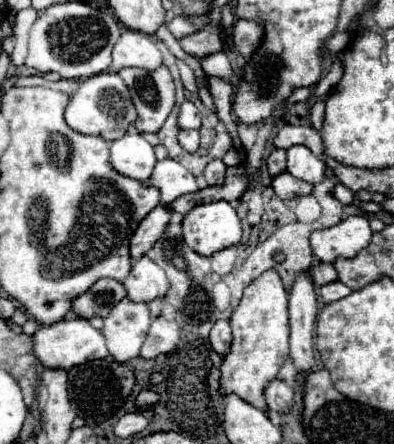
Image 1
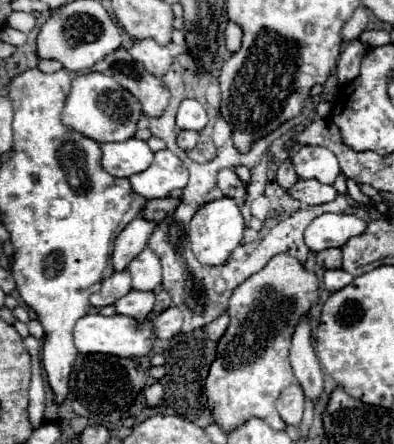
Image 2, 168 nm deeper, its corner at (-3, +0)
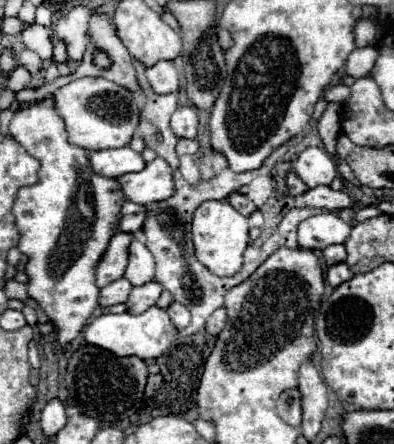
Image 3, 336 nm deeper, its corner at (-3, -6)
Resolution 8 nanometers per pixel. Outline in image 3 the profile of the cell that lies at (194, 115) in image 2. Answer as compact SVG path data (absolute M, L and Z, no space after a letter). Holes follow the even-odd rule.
M182 106L172 114L170 120L172 132L178 138L196 138L196 128L198 128L198 116L196 110L190 106Z

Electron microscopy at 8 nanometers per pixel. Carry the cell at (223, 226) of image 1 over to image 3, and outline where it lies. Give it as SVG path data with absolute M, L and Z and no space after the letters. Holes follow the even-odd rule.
M208 200L198 206L192 222L196 258L216 276L234 276L242 268L242 252L248 246L248 220L226 200Z

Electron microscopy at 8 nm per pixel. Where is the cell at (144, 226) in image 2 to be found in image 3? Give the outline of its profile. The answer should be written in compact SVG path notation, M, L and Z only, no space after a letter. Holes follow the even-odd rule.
M118 232L110 238L106 252L96 264L96 286L98 288L104 288L108 282L124 276L124 264L128 260L128 240L132 240L132 236L124 232Z

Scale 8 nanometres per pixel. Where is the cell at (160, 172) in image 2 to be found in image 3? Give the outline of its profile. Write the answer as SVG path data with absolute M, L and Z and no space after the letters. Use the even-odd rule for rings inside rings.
M162 158L148 162L146 168L140 172L120 176L118 182L126 200L136 204L166 200L174 192L172 170L168 168L168 162L164 162Z

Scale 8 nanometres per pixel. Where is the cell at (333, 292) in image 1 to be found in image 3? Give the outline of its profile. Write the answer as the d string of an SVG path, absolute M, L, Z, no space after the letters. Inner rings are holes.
M344 262L330 266L330 268L328 268L328 272L326 272L326 280L328 280L328 284L330 284L332 288L340 286L342 282L350 280L352 276L354 276L354 272L352 272L352 270L350 270L350 268L348 268Z

